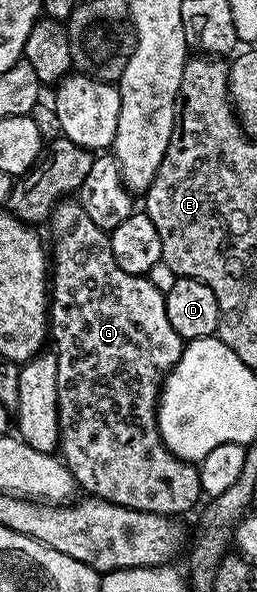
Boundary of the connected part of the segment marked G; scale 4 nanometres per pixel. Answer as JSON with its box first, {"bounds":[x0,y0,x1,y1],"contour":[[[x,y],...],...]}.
{"bounds":[49,200,200,516],"contour":[[[64,200],[56,206],[49,219],[49,227],[55,233],[55,250],[53,246],[53,287],[49,292],[49,338],[55,346],[53,353],[57,356],[57,404],[59,405],[59,444],[62,461],[67,463],[69,472],[75,478],[75,485],[90,497],[100,498],[113,504],[121,504],[125,508],[133,508],[141,512],[180,516],[195,505],[200,505],[199,467],[194,462],[186,462],[178,458],[163,442],[159,434],[159,415],[157,403],[159,391],[163,389],[163,379],[177,364],[185,345],[185,339],[169,324],[169,312],[164,291],[156,288],[150,277],[142,274],[130,274],[113,260],[111,235],[106,230],[97,228],[89,216],[79,207],[78,201]]]}

